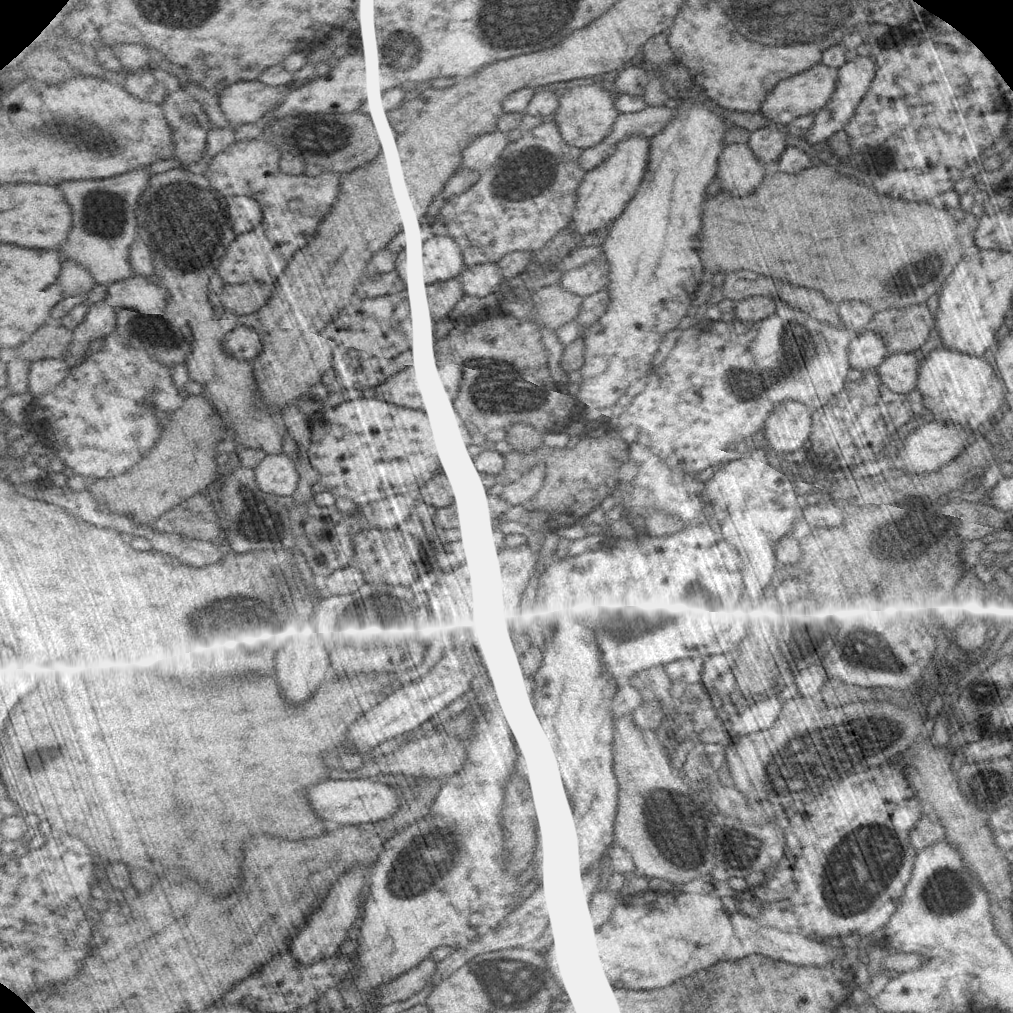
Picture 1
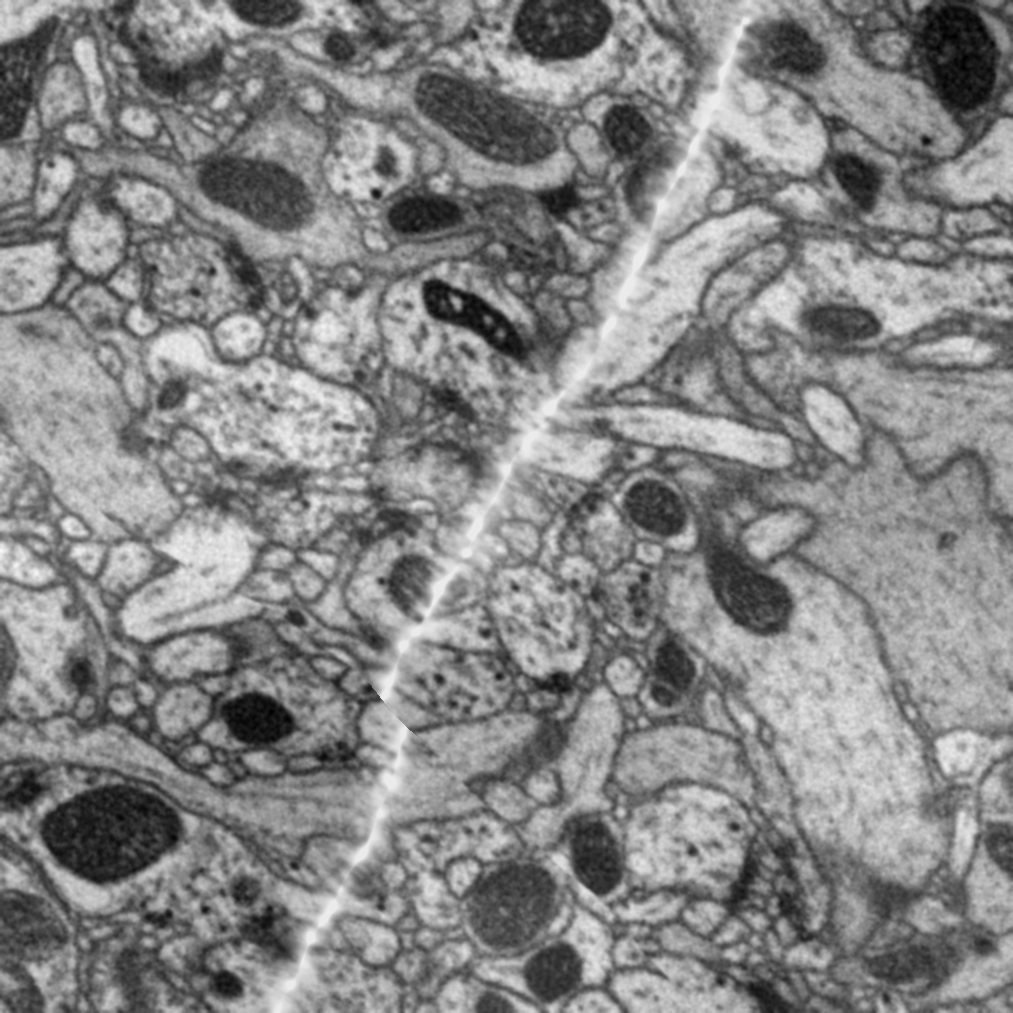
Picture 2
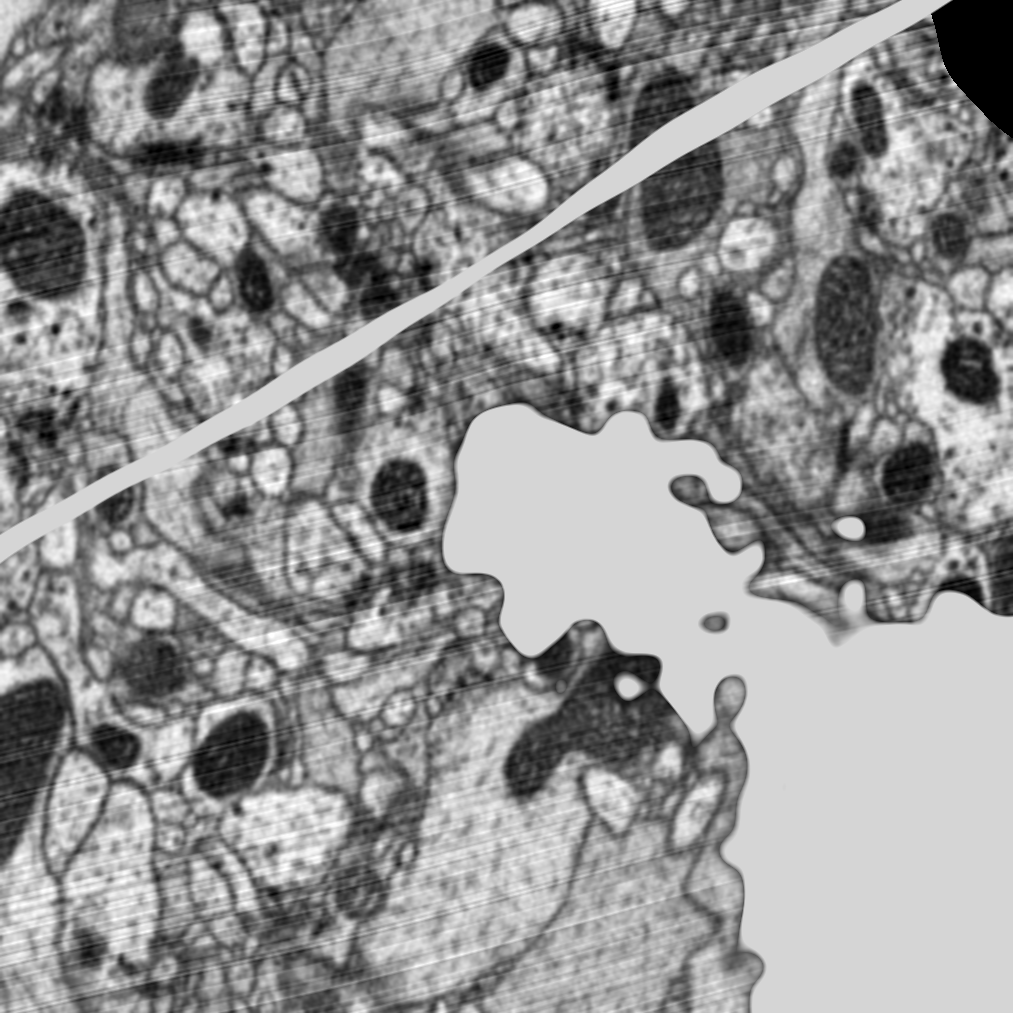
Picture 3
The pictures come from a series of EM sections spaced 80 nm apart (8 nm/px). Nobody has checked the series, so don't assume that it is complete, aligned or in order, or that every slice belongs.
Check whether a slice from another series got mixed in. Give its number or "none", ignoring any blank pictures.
none

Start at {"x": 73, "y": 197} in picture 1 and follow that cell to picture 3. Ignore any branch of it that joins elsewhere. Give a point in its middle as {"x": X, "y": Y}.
{"x": 152, "y": 757}

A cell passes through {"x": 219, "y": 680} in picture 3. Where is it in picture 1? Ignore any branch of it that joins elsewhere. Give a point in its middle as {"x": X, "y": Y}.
{"x": 243, "y": 298}

